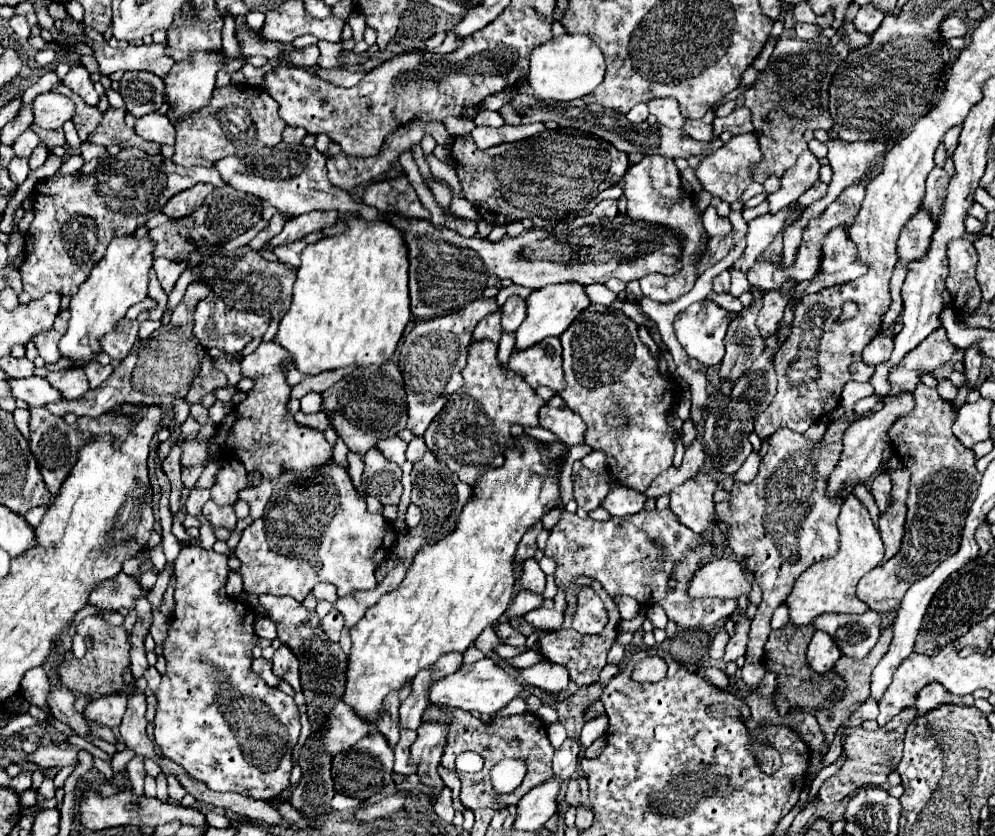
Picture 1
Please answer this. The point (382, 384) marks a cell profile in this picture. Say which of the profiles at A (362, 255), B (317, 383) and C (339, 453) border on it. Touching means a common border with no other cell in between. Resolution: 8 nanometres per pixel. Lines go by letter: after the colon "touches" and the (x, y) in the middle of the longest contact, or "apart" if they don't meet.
A: touches (374, 364)
B: touches (339, 380)
C: touches (344, 442)

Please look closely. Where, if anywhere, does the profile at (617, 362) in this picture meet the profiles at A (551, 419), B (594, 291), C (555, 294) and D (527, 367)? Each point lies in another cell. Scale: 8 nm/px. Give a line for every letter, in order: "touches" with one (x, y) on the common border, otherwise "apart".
A: touches (575, 413)
B: touches (600, 303)
C: touches (574, 319)
D: touches (562, 365)

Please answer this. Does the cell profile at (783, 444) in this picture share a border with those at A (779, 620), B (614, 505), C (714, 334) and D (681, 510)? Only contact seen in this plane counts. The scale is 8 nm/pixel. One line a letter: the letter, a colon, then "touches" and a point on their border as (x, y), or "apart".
A: touches (772, 615)
B: apart
C: apart
D: touches (715, 515)

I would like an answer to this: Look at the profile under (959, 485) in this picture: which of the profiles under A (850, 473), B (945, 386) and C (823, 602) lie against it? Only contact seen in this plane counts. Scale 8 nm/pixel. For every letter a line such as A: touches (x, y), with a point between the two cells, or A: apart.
A: touches (902, 418)
B: touches (942, 397)
C: touches (859, 582)

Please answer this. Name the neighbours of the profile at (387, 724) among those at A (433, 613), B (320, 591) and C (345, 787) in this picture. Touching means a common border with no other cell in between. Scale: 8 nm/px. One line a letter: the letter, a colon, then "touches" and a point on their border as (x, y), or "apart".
A: touches (385, 707)
B: apart
C: touches (384, 738)

